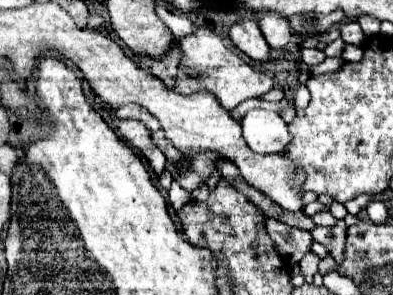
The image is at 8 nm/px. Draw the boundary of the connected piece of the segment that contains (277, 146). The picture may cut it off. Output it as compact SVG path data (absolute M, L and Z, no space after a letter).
M253 109L241 119L243 137L255 153L281 153L291 143L287 123L279 113Z

